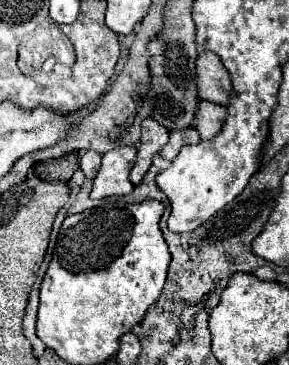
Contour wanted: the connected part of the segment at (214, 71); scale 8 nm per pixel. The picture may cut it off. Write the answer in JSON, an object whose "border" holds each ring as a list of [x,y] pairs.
{"border":[[[202,52],[196,60],[196,72],[198,72],[198,92],[202,100],[228,106],[232,80],[224,64],[214,52]]]}

